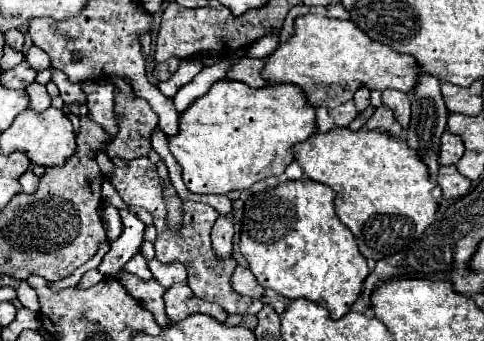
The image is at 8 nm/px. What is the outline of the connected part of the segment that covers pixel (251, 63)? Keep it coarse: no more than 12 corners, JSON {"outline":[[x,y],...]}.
{"outline":[[238,59],[228,77],[250,87],[266,87],[264,59]]}

